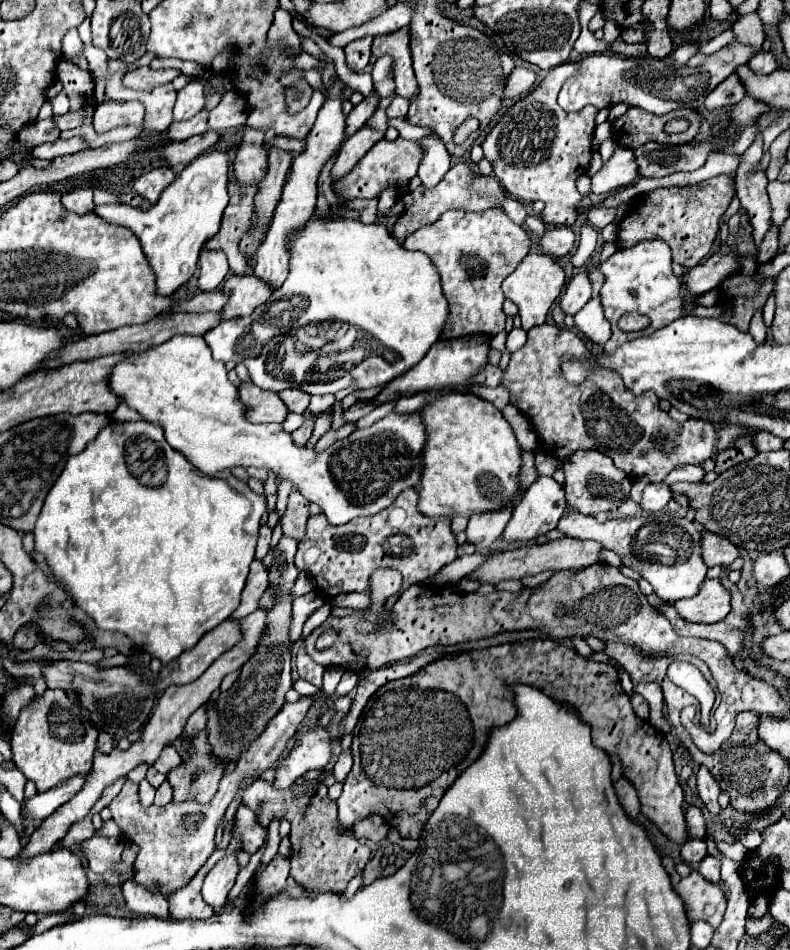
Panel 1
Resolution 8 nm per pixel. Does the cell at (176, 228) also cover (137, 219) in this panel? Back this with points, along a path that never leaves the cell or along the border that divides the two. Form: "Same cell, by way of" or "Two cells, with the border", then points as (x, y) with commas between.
Same cell, by way of (156, 223)

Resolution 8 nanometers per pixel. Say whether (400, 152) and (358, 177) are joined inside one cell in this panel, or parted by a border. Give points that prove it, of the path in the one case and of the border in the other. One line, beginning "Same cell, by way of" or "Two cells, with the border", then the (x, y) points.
Same cell, by way of (364, 166)

